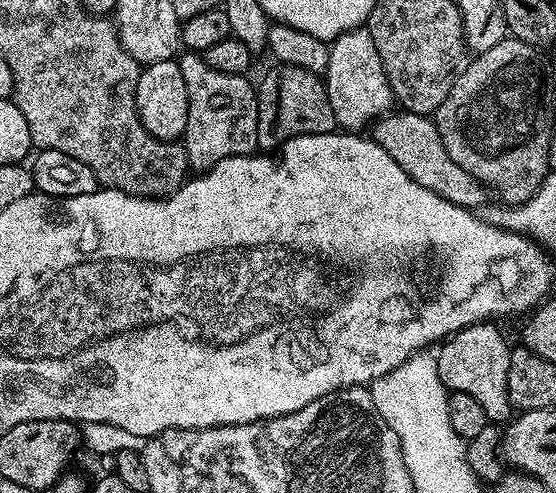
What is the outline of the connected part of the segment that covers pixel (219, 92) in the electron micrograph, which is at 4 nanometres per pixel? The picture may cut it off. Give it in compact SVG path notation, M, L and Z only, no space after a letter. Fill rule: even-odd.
M186 52L177 59L188 88L188 124L184 135L190 170L205 172L225 158L253 155L258 150L258 99L249 77L208 68L201 53Z

